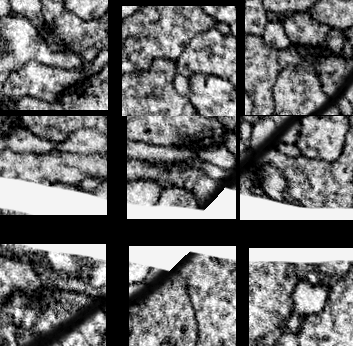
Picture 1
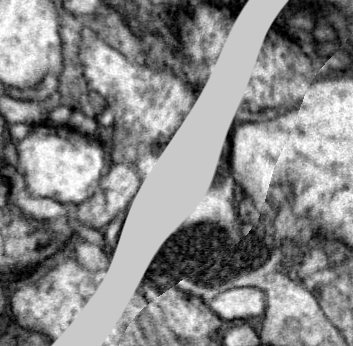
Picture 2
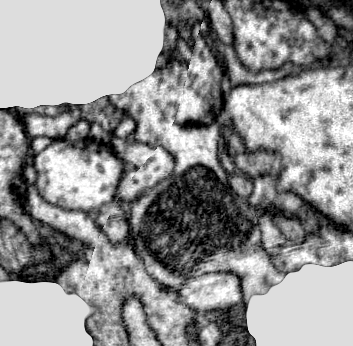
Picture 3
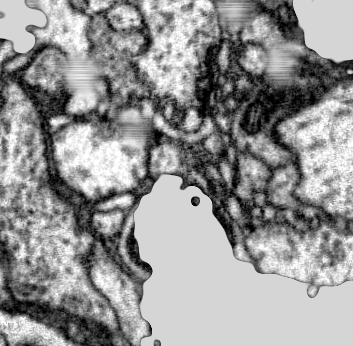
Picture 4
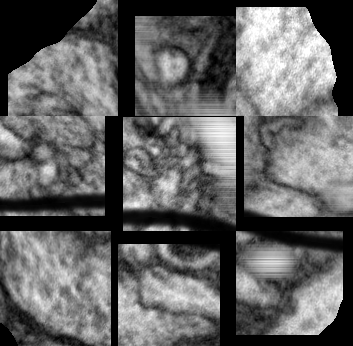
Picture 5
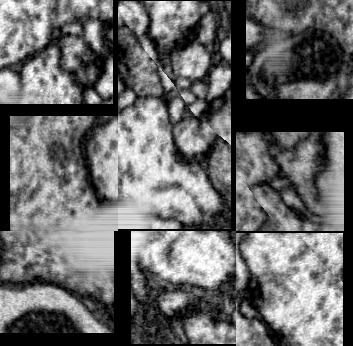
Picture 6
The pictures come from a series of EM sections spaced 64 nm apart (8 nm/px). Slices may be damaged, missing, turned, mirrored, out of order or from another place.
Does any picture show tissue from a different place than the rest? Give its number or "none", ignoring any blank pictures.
1

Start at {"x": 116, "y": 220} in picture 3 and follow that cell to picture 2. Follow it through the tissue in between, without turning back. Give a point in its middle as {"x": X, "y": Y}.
{"x": 92, "y": 257}

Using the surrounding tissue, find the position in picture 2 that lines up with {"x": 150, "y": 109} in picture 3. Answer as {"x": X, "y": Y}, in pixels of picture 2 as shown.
{"x": 137, "y": 96}

